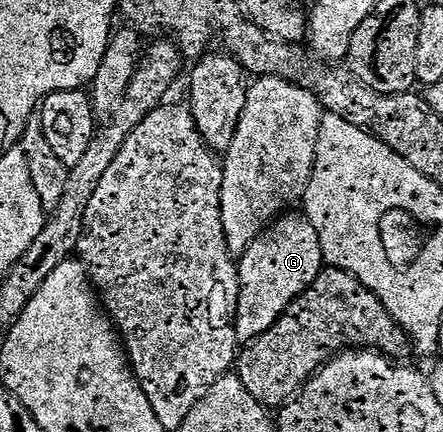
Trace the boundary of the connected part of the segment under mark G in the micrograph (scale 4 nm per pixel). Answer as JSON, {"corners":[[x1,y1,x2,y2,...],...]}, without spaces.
{"corners":[[286,213,266,226,265,231,247,248,247,252,240,255,237,267,237,278,241,281,239,296,237,297,238,343,248,344,255,341,259,336,263,336,263,332,271,329,281,319,285,309,321,275,325,257,319,244,319,232,315,232,315,228,309,223,308,218,300,213,297,213,298,215,293,213]]}

